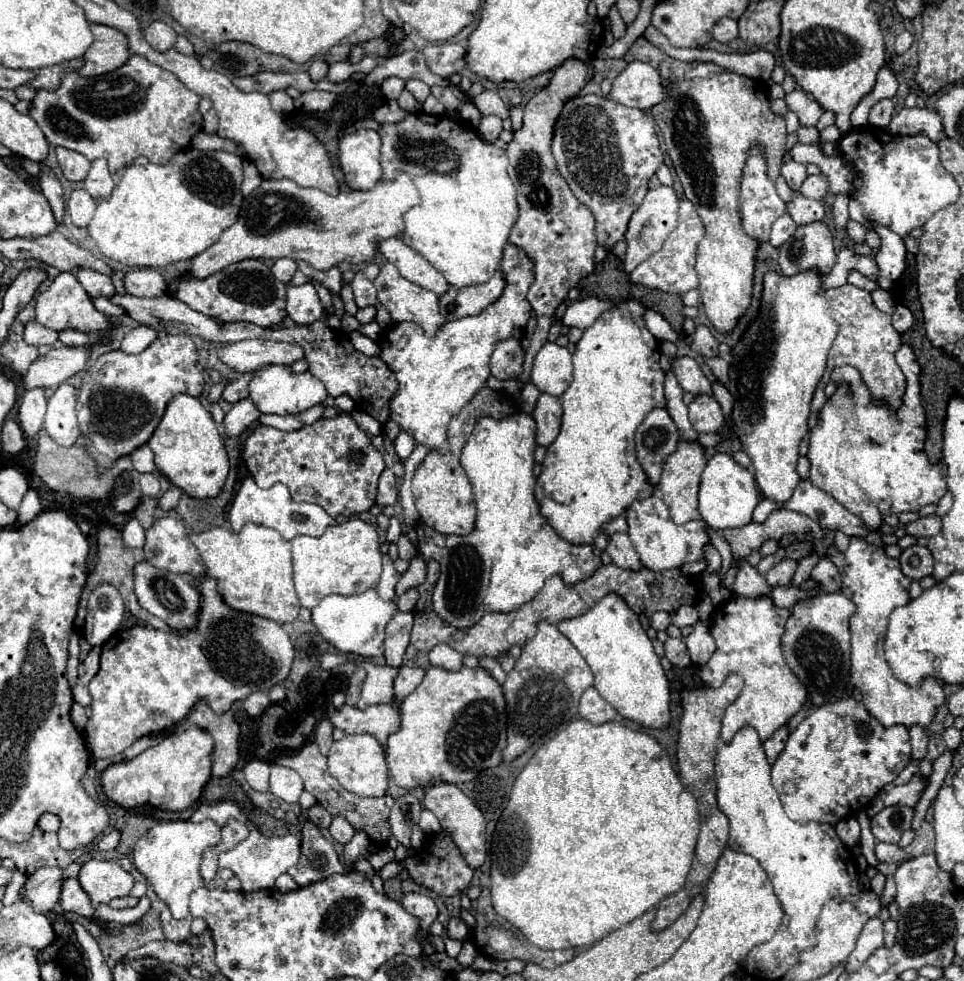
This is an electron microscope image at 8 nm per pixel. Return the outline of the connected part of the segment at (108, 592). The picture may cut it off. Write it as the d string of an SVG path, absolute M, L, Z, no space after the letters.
M101 584L91 592L85 618L85 640L91 646L101 646L118 631L125 606L119 590L111 584Z

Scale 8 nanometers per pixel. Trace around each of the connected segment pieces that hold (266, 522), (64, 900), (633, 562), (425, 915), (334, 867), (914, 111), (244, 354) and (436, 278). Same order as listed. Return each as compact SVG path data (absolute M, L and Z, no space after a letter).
M245 478L243 484L239 486L231 510L229 510L229 522L231 528L235 532L239 532L243 528L243 524L253 522L253 524L261 524L267 528L277 530L285 540L295 538L297 534L307 534L307 536L321 536L325 532L327 526L335 524L335 520L319 506L319 504L311 504L311 502L295 502L289 496L287 486L283 484L273 484L271 488L259 488L253 478Z
M65 878L61 888L61 906L65 912L75 912L85 918L93 918L93 904L77 878Z
M613 534L609 540L609 546L607 546L607 554L611 556L613 564L623 570L641 570L643 568L627 534Z
M405 894L403 896L403 900L401 900L401 904L403 904L403 908L409 912L409 914L413 914L413 916L417 916L419 918L419 924L421 924L421 928L423 928L423 944L425 944L425 954L433 954L433 948L431 948L431 944L427 944L427 932L429 932L429 926L435 922L435 918L437 918L437 906L435 906L435 902L429 898L429 896L425 896L425 894Z
M305 822L301 828L301 862L289 870L299 886L309 886L313 882L325 880L331 874L343 874L345 868L339 856L321 830L313 822Z
M915 106L915 108L903 108L901 112L897 112L891 124L887 126L887 132L897 136L925 132L933 142L937 142L943 132L943 124L941 124L941 116L935 110Z
M241 340L231 344L219 344L217 356L223 364L239 374L255 372L267 364L293 364L303 360L303 350L297 344L273 342L273 340Z
M387 238L379 244L379 252L397 266L403 278L407 278L413 284L419 284L425 290L435 292L437 296L443 296L449 288L447 280L441 272L437 272L419 252L403 244L403 240Z

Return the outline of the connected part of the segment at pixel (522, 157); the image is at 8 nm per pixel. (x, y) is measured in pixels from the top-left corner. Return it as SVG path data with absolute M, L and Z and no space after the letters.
M567 60L559 68L555 68L555 76L549 86L535 94L525 106L523 128L515 132L515 140L507 148L509 158L509 176L517 188L517 204L519 204L519 220L511 230L511 242L519 246L535 264L535 282L527 292L527 300L537 318L537 328L531 336L531 344L525 352L523 372L519 374L519 382L529 382L533 358L547 342L549 328L553 324L555 308L561 300L567 298L567 292L581 282L595 268L595 218L591 210L581 204L575 194L569 190L567 182L557 172L553 154L551 154L551 138L555 120L563 108L563 104L573 98L585 82L589 82L593 70L581 60Z

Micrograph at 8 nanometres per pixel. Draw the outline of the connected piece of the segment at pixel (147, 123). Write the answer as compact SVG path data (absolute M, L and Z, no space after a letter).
M133 54L121 68L97 78L83 78L77 72L65 74L57 90L37 92L29 116L43 130L49 144L77 150L89 160L105 158L109 162L111 174L115 174L117 170L133 164L137 156L147 156L153 164L167 164L179 150L187 148L191 138L201 132L203 118L197 110L197 104L199 94L185 88L175 74L147 62L143 56Z

